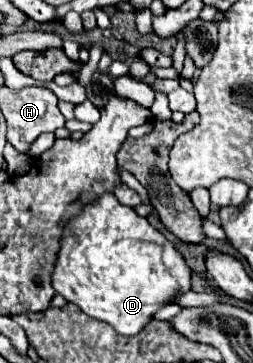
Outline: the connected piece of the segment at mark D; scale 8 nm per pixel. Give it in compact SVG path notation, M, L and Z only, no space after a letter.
M103 194L95 204L85 206L81 216L75 216L67 224L51 278L57 294L67 302L77 304L87 316L111 324L121 336L139 334L149 322L153 322L157 310L193 288L193 272L175 244L151 226L147 218L137 216L133 208L121 204L113 194Z

